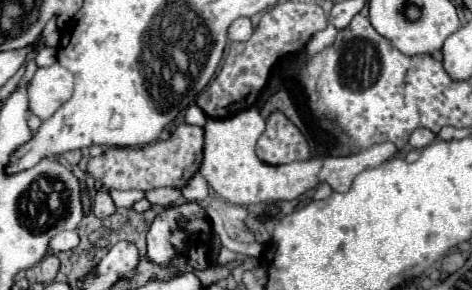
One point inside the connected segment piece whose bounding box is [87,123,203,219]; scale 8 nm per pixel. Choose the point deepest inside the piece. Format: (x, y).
(172, 162)

